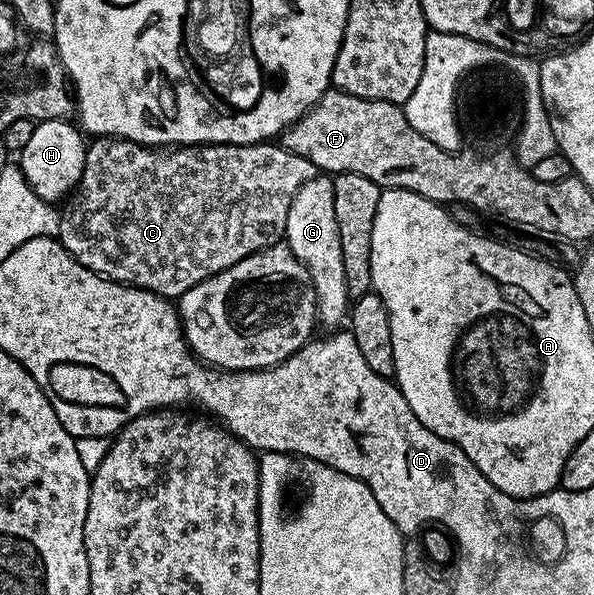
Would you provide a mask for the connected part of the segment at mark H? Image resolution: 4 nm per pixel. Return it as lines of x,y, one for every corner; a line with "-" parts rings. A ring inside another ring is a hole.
62,118
37,122
26,148
18,151
18,165
26,176
26,184
30,184
36,195
49,204
63,203
75,191
86,168
89,143
79,125
72,123
71,126
70,123

